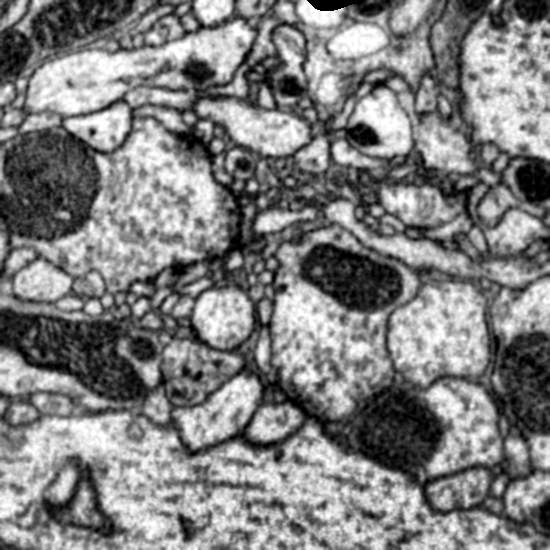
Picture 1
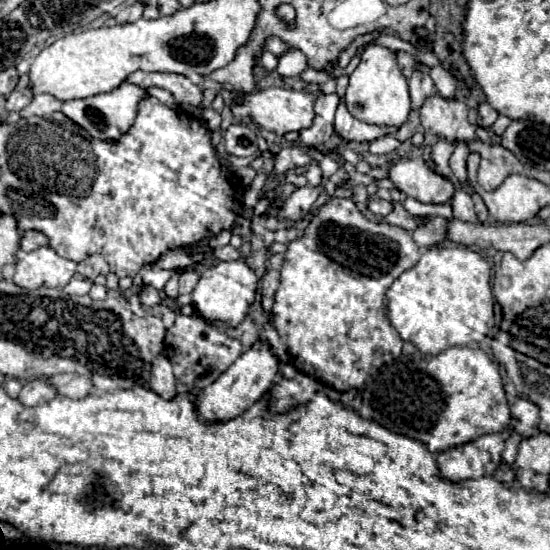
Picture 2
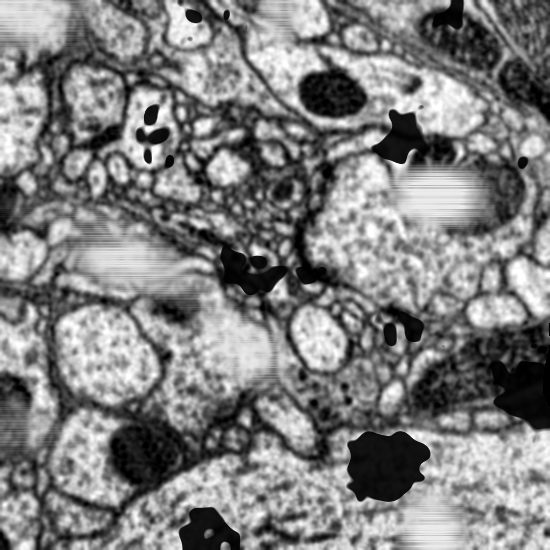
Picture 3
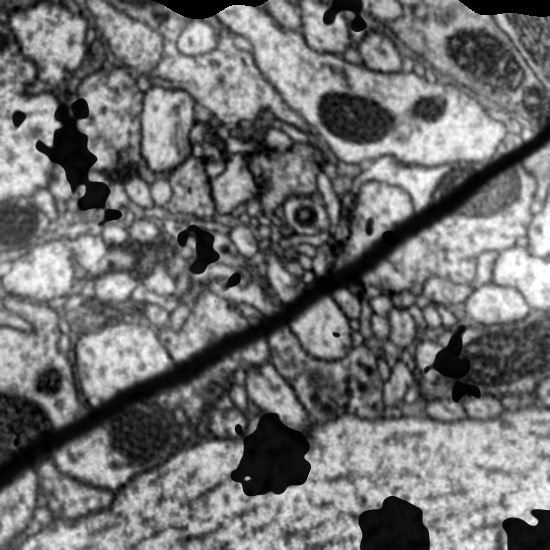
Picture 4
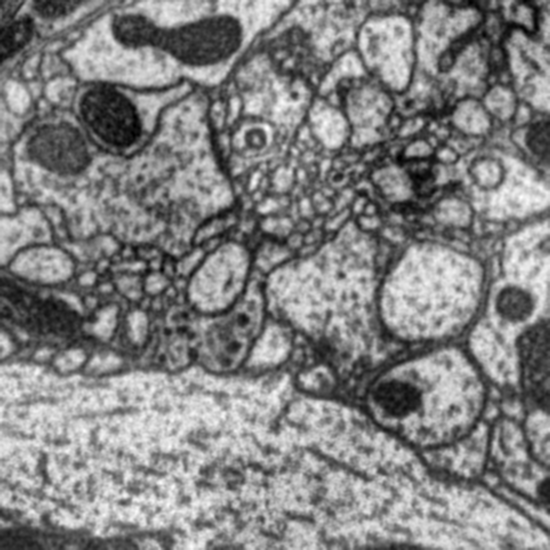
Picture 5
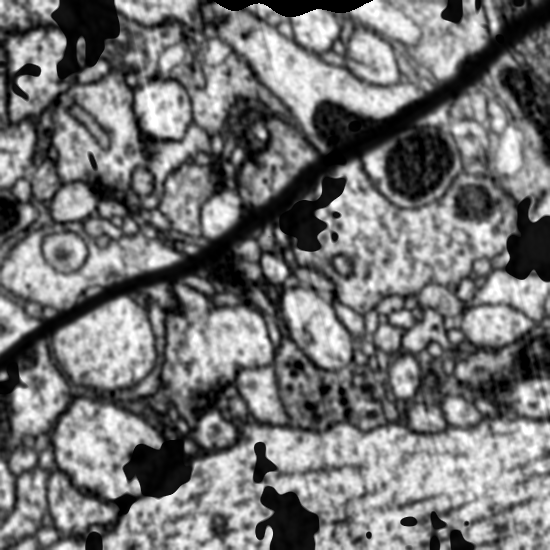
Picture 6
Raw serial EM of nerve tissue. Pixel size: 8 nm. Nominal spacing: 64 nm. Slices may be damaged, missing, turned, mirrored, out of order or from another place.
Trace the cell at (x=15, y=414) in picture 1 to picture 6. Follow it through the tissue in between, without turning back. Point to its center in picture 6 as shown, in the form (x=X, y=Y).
(x=460, y=413)

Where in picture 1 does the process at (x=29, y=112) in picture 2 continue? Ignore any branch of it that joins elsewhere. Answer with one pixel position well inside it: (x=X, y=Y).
(x=46, y=120)

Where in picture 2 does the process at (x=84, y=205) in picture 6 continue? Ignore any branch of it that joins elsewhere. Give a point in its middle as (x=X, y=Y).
(x=445, y=85)

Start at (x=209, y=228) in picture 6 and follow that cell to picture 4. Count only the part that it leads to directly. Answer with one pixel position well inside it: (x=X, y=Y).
(x=238, y=184)

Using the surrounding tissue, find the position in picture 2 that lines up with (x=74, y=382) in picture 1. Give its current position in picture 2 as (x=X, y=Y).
(x=82, y=364)

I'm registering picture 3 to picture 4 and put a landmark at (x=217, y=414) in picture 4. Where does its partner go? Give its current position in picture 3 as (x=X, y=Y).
(x=221, y=432)

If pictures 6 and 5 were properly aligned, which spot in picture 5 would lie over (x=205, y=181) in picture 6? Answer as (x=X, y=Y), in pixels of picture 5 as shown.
(x=346, y=100)

